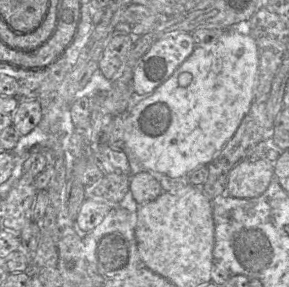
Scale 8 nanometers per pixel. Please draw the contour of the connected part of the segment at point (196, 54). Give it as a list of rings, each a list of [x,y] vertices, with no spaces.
[[[229,28],[217,39],[206,44],[199,44],[195,47],[193,53],[180,65],[180,67],[166,80],[157,87],[150,95],[143,99],[132,109],[128,109],[125,118],[125,132],[123,151],[127,154],[133,154],[141,163],[146,171],[155,171],[169,177],[179,177],[187,175],[195,169],[208,166],[214,158],[220,153],[228,141],[234,136],[243,118],[249,112],[255,99],[256,88],[258,86],[259,75],[259,49],[255,39],[242,28]]]

